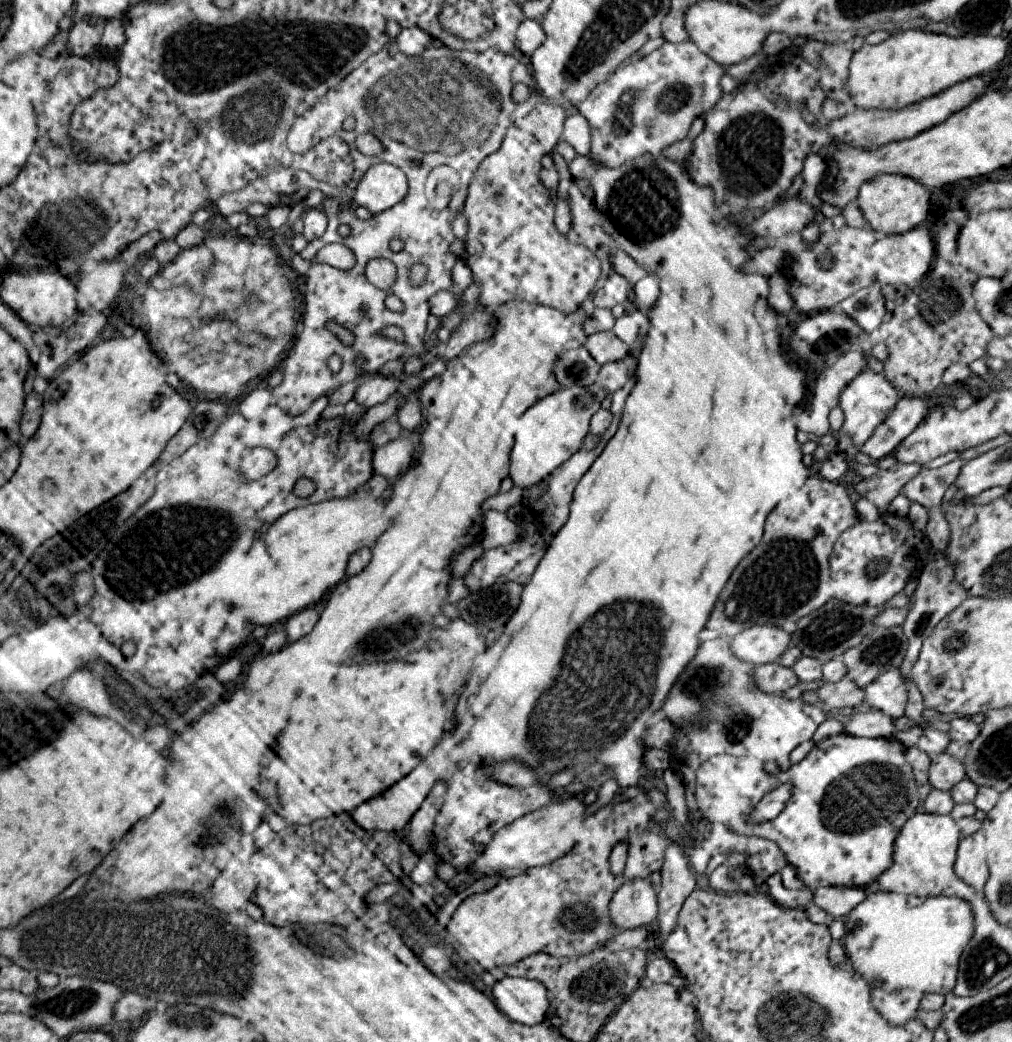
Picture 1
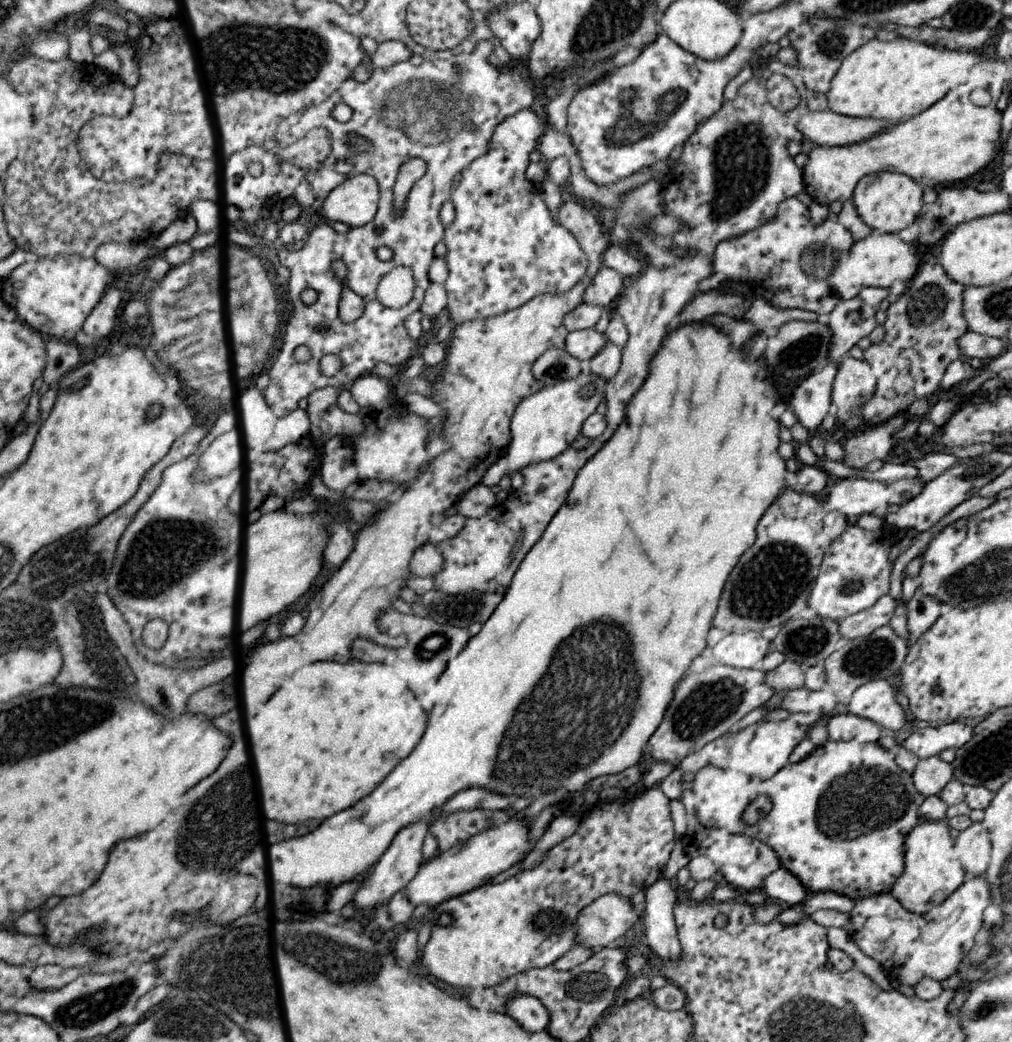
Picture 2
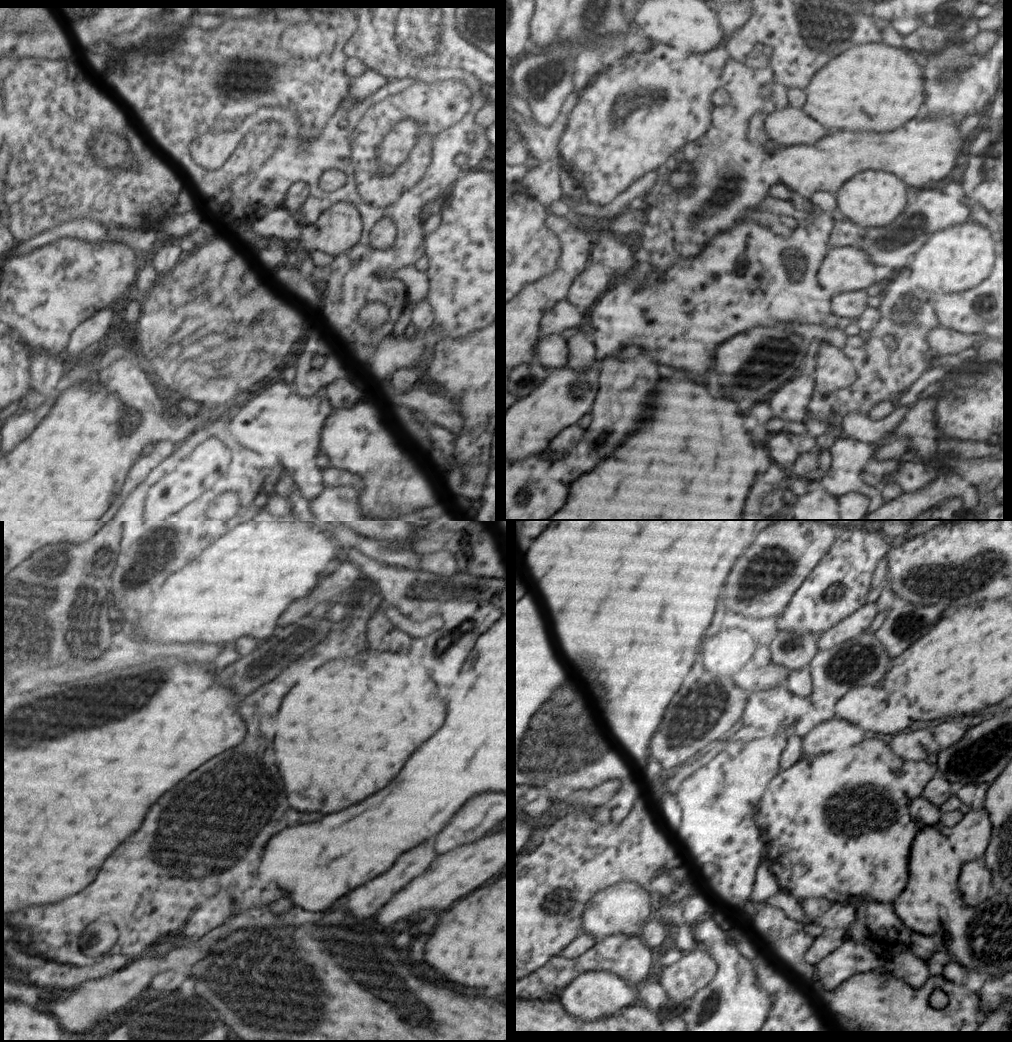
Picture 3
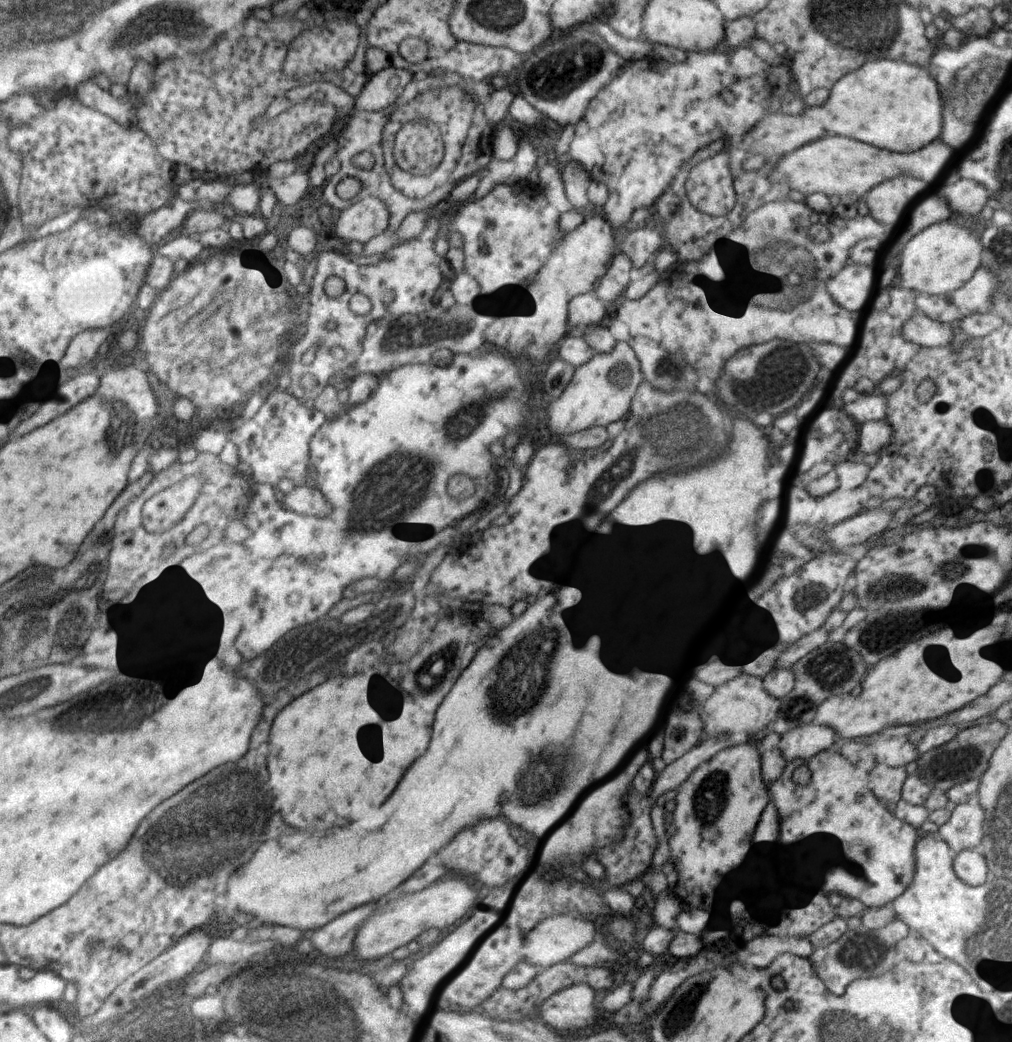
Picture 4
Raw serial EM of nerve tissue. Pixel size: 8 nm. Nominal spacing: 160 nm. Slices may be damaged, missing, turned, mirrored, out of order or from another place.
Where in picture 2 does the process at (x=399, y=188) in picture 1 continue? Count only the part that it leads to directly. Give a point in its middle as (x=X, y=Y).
(x=354, y=202)

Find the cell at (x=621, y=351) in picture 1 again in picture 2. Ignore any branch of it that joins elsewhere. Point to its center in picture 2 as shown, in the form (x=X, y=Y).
(x=585, y=344)

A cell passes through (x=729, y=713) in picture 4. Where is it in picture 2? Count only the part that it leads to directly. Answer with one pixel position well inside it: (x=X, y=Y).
(x=803, y=700)

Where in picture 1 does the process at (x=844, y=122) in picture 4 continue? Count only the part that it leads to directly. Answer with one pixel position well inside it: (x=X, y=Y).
(x=910, y=66)

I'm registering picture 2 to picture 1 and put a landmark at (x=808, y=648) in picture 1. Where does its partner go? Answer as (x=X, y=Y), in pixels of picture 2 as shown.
(x=806, y=648)

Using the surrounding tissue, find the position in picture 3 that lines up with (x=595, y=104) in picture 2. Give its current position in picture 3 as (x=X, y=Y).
(x=586, y=104)

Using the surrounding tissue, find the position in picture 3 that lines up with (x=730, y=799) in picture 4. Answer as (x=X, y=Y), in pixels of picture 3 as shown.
(x=732, y=807)

